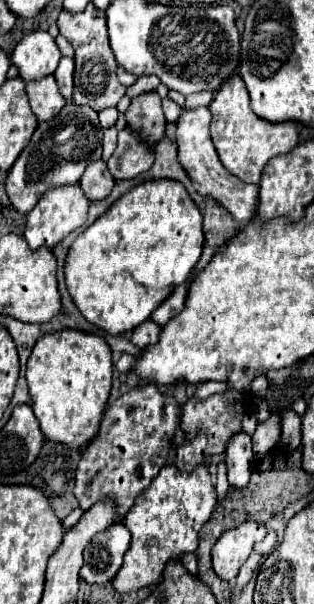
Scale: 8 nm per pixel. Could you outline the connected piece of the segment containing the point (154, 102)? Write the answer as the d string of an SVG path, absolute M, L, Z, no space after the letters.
M148 91L134 97L126 111L126 121L132 129L140 131L150 145L156 145L162 139L166 127L160 95L156 91Z

